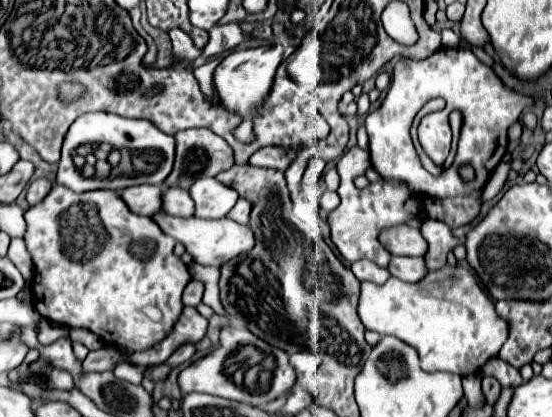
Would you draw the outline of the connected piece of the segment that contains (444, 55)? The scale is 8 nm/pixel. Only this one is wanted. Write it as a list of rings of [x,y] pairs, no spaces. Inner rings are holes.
[[[468,45],[440,47],[426,59],[400,59],[394,65],[384,103],[364,119],[370,137],[370,163],[380,177],[404,183],[414,195],[446,199],[476,193],[486,185],[492,171],[502,161],[508,149],[508,127],[520,117],[526,103],[528,101],[522,93],[506,87],[490,67],[486,67],[480,59],[476,61],[476,55]],[[434,97],[444,97],[444,109],[450,107],[452,111],[458,110],[464,115],[462,139],[458,143],[454,163],[440,177],[424,171],[420,159],[414,155],[414,145],[410,143],[410,125],[414,115]],[[460,163],[472,163],[476,171],[474,181],[464,183],[460,179],[456,171]]]

